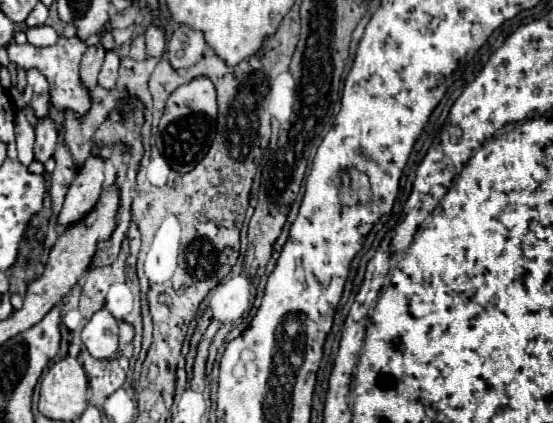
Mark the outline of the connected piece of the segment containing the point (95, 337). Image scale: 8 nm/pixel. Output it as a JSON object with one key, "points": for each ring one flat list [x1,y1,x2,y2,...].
{"points":[[105,309,97,311,91,321,83,327,81,339,87,347,87,351,95,359,113,359,117,351,117,341,119,341,119,327,117,319,107,313]]}

